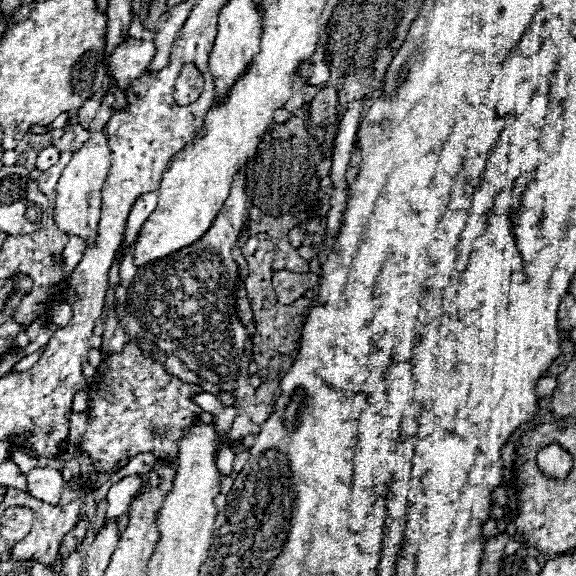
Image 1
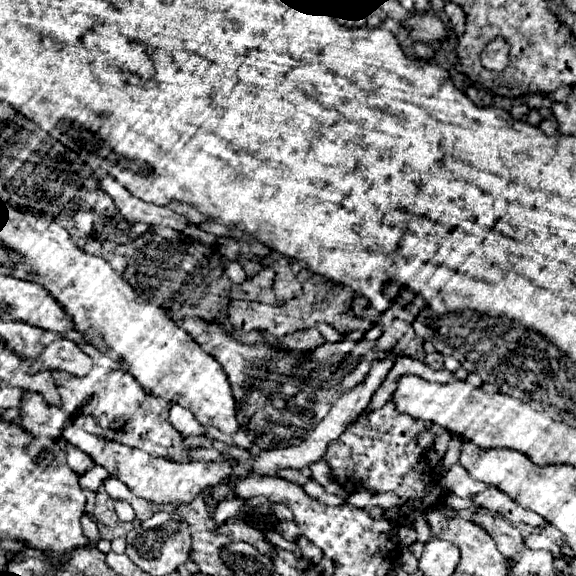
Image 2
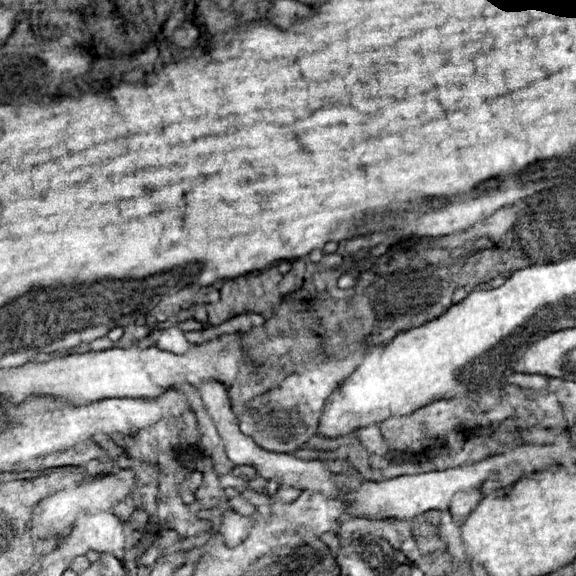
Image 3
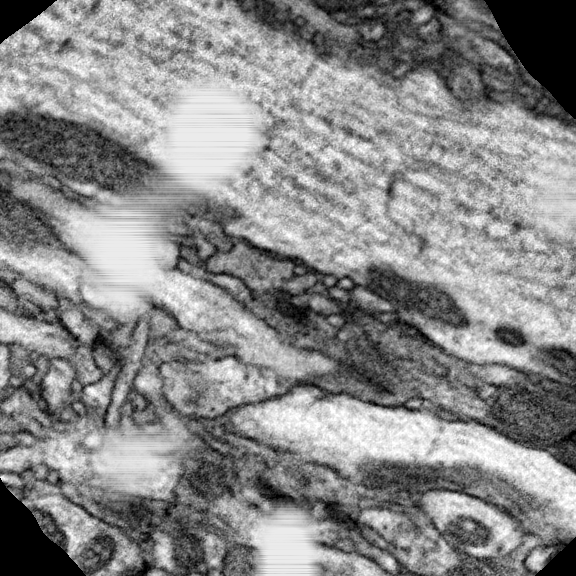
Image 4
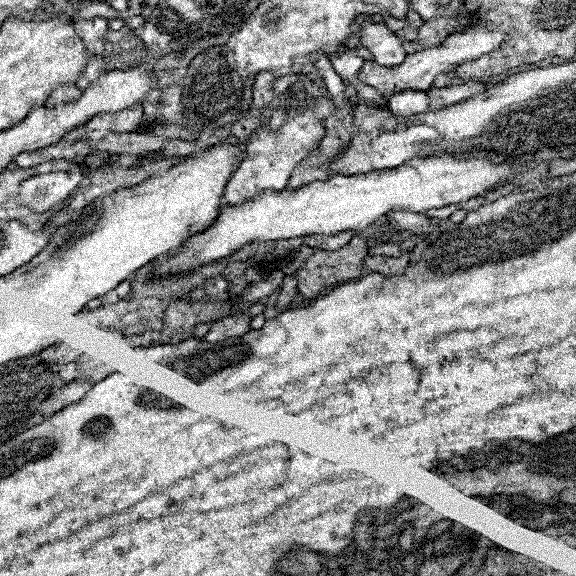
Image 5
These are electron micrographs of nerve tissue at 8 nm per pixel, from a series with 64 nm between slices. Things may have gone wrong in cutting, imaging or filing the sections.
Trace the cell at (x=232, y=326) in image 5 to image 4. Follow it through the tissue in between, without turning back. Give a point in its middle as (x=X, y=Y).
(x=363, y=297)

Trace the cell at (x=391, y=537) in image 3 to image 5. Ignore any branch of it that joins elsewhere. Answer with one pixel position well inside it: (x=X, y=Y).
(x=157, y=41)

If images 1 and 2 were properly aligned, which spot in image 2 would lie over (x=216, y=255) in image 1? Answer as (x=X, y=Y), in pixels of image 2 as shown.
(x=244, y=353)

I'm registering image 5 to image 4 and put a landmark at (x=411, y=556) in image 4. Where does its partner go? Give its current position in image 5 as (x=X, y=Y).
(x=14, y=182)

